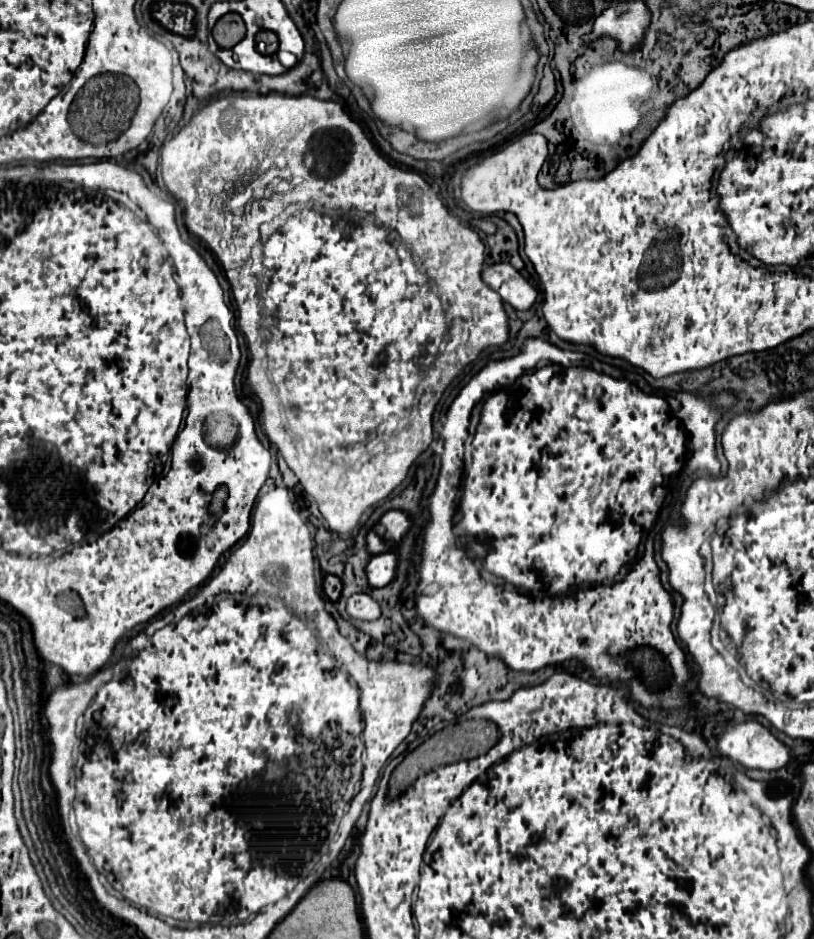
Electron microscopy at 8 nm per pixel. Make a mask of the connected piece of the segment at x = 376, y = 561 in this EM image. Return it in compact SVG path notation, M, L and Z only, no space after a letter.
M385 551L381 555L371 557L369 565L365 567L367 581L371 587L385 587L395 577L395 553Z

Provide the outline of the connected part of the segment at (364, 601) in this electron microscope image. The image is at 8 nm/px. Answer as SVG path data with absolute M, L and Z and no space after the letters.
M355 593L347 599L347 613L359 621L375 621L381 615L381 609L367 593Z

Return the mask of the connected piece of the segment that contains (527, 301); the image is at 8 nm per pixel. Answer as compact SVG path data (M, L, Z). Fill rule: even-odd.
M495 263L483 269L483 281L501 295L503 301L513 305L519 311L529 309L535 299L537 291L527 283L527 279L509 263Z

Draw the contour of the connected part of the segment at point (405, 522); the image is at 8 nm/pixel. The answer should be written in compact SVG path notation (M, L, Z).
M387 511L387 513L379 519L379 523L385 527L387 539L389 539L391 543L399 543L401 537L405 535L405 531L407 531L409 525L411 525L409 517L407 517L403 511Z

